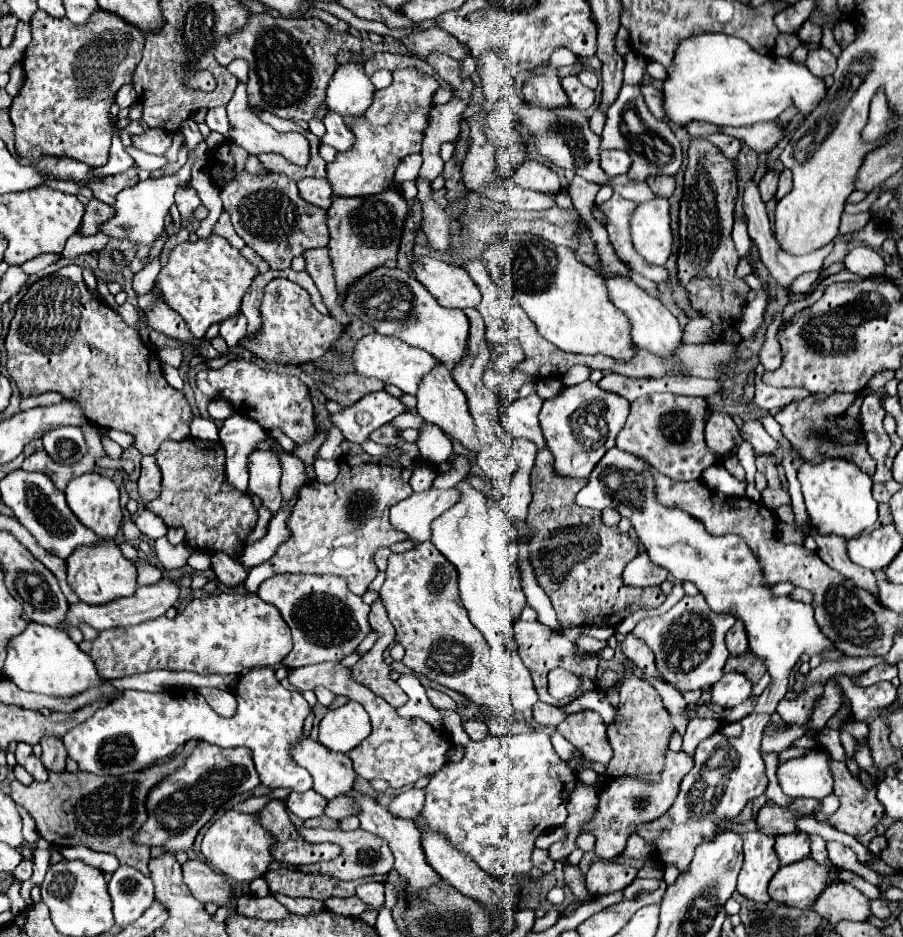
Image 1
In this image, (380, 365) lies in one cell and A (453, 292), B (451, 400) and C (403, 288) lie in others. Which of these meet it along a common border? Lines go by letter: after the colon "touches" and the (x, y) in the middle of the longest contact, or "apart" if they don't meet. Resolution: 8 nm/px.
A: apart
B: touches (424, 376)
C: touches (410, 345)

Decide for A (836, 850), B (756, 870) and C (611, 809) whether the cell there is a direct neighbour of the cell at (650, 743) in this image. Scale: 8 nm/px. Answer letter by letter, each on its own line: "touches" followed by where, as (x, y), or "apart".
A: apart
B: apart
C: touches (644, 778)

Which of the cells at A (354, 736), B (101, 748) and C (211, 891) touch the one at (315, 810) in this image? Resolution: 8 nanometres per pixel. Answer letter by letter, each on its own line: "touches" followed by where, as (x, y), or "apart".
A: apart
B: touches (301, 791)
C: apart

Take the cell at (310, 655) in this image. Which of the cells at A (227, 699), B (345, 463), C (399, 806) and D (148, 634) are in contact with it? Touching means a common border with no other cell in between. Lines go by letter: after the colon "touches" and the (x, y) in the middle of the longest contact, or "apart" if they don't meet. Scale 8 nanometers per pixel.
A: apart
B: touches (315, 574)
C: apart
D: touches (283, 620)

